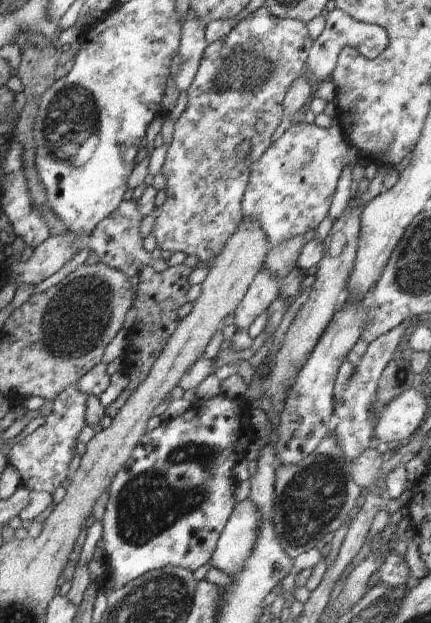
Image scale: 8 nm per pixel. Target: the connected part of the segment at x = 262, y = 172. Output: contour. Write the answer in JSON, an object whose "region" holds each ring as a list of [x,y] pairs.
{"region":[[[339,122],[327,128],[315,124],[293,124],[251,164],[241,207],[245,218],[255,218],[265,231],[271,247],[290,237],[303,235],[328,216],[331,199],[346,165],[353,162],[373,163],[364,160],[361,153],[347,138]]]}

